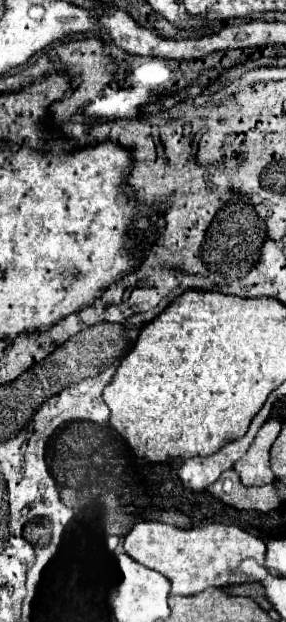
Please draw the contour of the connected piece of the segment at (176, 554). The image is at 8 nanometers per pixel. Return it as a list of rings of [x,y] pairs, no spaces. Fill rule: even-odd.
[[[142,521],[124,539],[124,551],[144,567],[156,569],[172,583],[174,595],[196,595],[208,587],[228,587],[250,581],[240,569],[240,561],[252,557],[264,567],[266,545],[262,539],[234,527],[212,523],[198,529],[178,529],[158,521]]]

